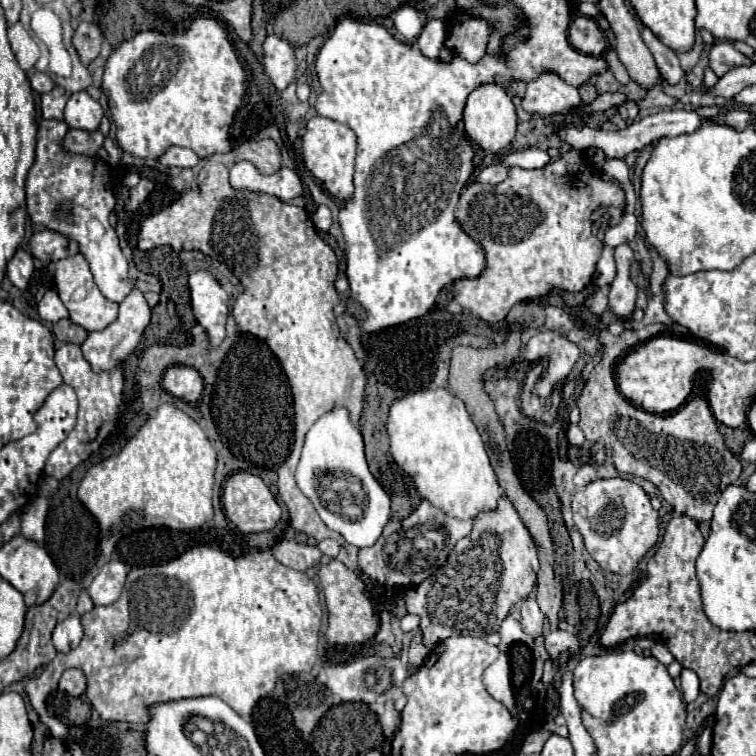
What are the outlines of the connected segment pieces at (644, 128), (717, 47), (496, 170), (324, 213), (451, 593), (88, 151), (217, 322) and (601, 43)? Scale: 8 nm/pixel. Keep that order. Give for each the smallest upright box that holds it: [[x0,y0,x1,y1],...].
[[560,109,708,159],[710,41,752,77],[474,165,508,185],[312,207,332,231],[404,497,536,649],[62,129,104,157],[190,271,226,347],[570,15,608,55]]

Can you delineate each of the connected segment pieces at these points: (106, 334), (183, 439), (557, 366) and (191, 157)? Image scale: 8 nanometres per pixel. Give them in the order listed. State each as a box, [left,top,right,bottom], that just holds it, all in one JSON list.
[[82,289,150,371],[78,405,216,559],[524,331,578,397],[156,145,200,167]]

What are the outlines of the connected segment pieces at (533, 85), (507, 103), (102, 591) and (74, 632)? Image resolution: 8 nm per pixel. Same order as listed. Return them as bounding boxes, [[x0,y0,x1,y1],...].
[[522,71,580,115],[464,83,518,153],[87,561,128,605],[52,615,84,653]]

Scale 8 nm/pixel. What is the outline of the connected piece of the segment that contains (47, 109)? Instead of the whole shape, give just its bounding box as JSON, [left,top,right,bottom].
[40,85,70,119]

